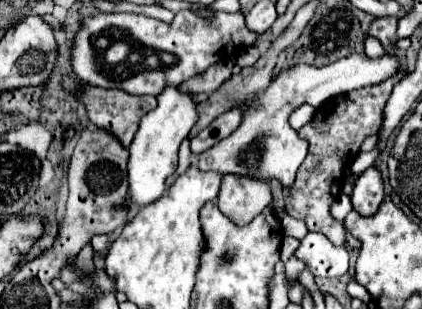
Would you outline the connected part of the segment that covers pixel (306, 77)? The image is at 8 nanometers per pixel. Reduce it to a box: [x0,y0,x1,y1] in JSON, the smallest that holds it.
[198,53,400,189]

